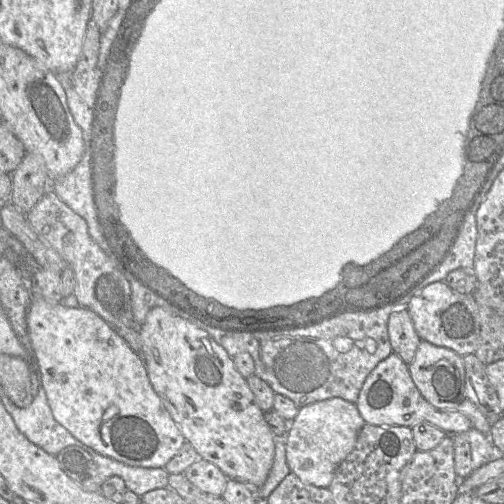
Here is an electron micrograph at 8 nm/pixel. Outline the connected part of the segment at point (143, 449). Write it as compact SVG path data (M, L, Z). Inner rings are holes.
M33 298L27 312L27 328L32 348L36 355L43 387L47 396L54 419L66 428L70 434L91 447L103 456L110 457L130 466L144 468L164 468L164 466L175 456L186 441L180 429L175 424L166 410L159 396L154 391L144 365L141 355L136 354L127 343L113 330L106 321L90 309L77 307L65 307L62 304L49 304L42 298Z

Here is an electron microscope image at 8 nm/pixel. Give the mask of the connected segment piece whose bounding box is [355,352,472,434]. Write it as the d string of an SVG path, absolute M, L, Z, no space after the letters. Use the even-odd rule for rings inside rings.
M394 352L380 361L368 374L355 404L363 420L368 424L412 427L425 421L450 434L467 432L472 428L470 420L464 414L439 409L430 404L414 384L408 364Z

